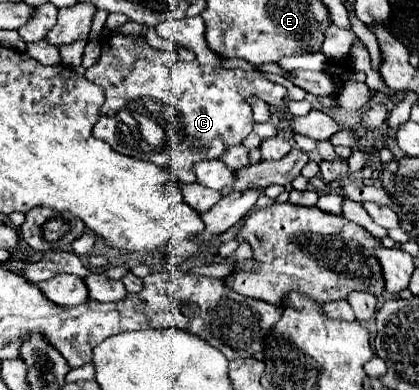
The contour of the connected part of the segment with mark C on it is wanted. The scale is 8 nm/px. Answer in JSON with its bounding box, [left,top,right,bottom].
[85,35,293,171]

